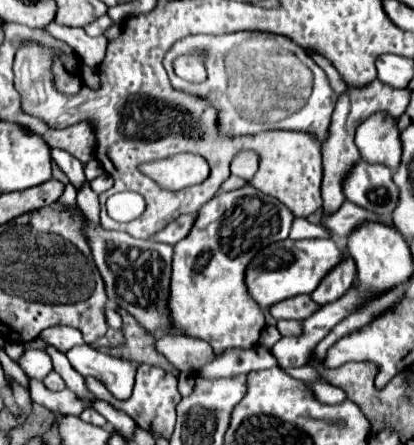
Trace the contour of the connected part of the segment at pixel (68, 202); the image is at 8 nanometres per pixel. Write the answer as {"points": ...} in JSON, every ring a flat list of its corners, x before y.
{"points":[[67,185,65,187,65,191,63,191,63,195,59,197,59,205,63,205,67,211,75,211,77,209,77,203,75,203,75,195,77,195,77,191,75,191,75,187,73,185]]}

